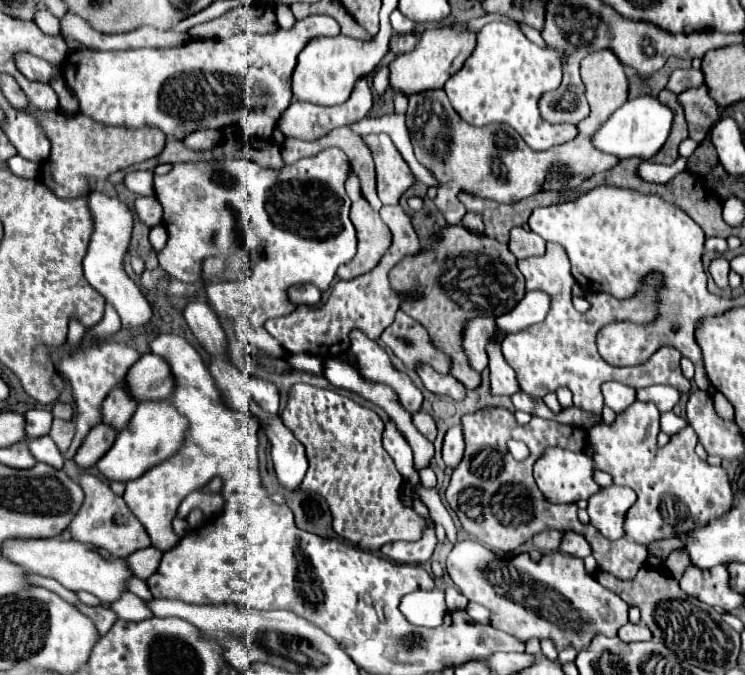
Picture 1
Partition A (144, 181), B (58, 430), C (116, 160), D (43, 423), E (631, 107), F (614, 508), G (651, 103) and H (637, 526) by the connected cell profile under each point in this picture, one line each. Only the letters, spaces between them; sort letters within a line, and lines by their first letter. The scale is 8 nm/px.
A
B
C
D
E G
F
H

